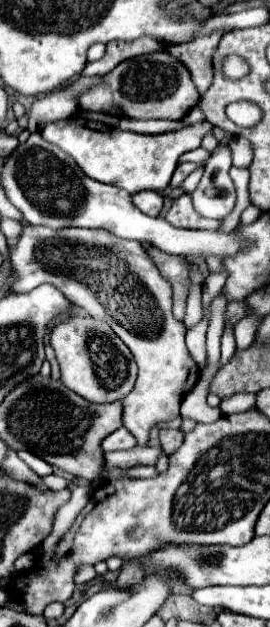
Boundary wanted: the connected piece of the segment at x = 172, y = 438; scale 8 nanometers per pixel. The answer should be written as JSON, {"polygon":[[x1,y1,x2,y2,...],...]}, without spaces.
{"polygon":[[161,429,159,439,161,439,163,451,165,451,167,455,171,455,171,453,175,453,175,451,181,447,183,433,181,433,181,431,173,431,173,429]]}

